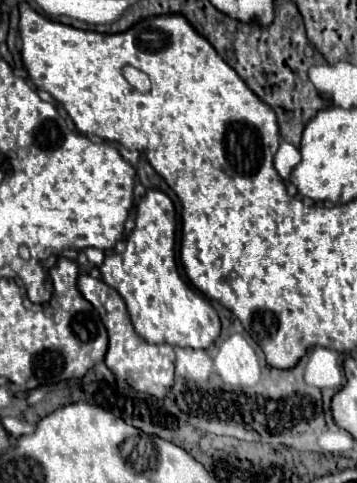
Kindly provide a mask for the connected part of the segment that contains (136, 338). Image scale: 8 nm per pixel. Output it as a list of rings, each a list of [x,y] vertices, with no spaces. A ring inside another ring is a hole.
[[[81,274],[77,280],[77,288],[93,304],[93,308],[99,312],[107,332],[109,332],[109,350],[105,356],[105,364],[109,370],[113,370],[115,376],[123,378],[133,390],[145,392],[157,398],[163,398],[165,392],[173,386],[173,362],[175,362],[175,352],[171,344],[149,344],[145,342],[133,328],[125,302],[119,296],[117,290],[107,286],[101,278],[93,278],[89,274]]]

